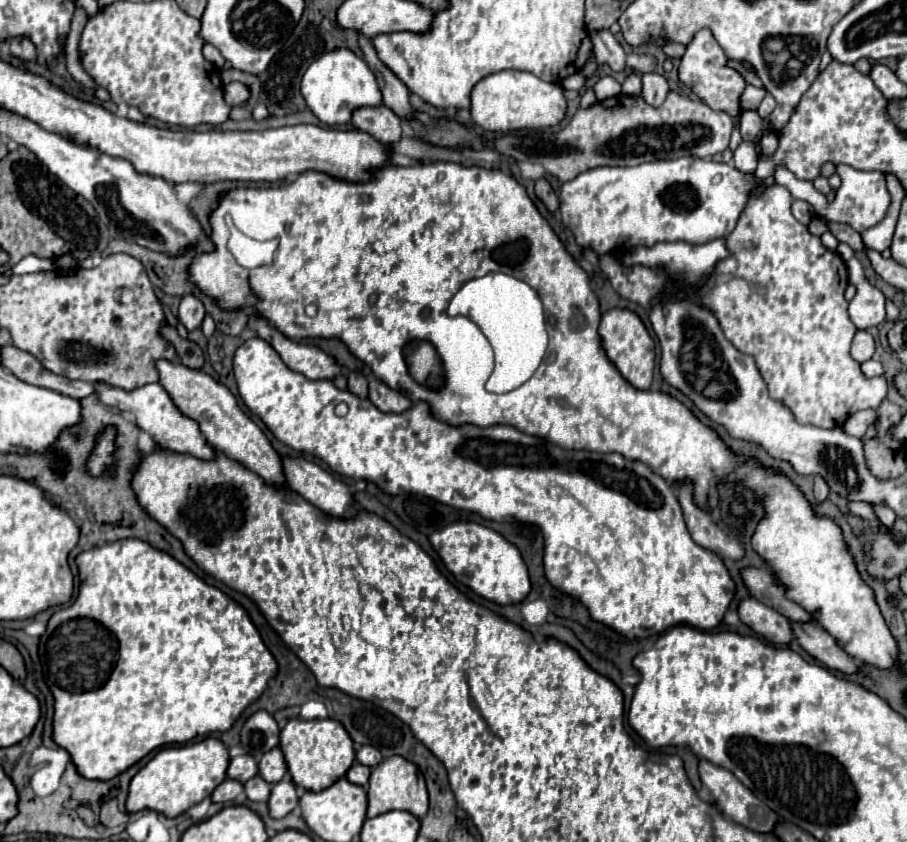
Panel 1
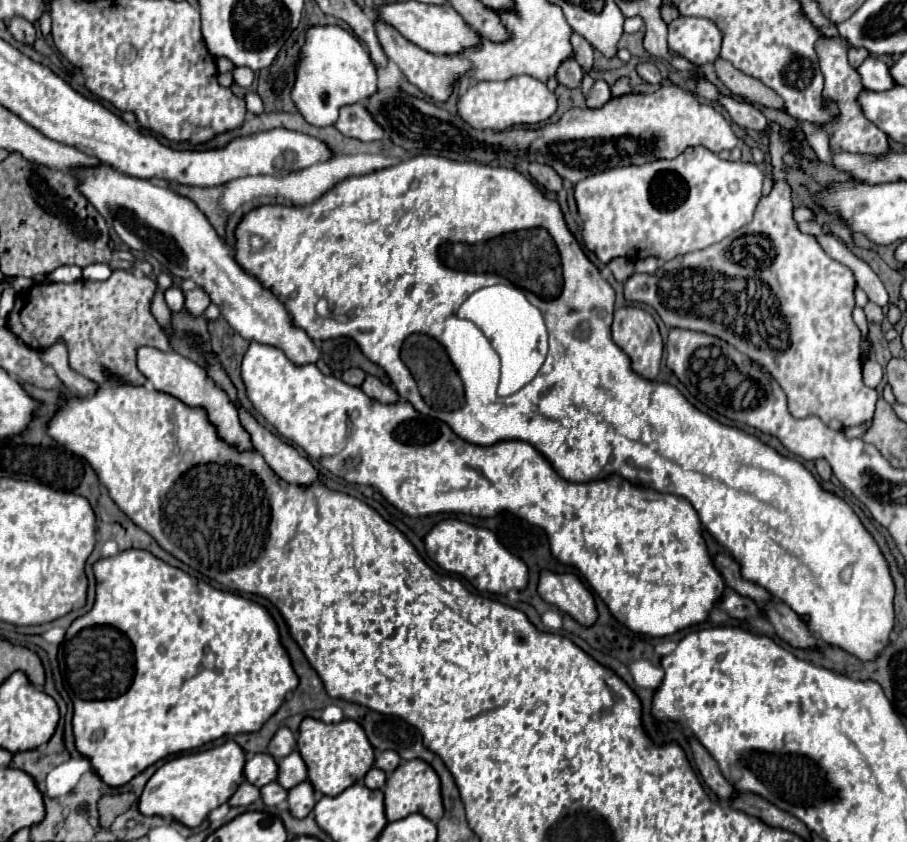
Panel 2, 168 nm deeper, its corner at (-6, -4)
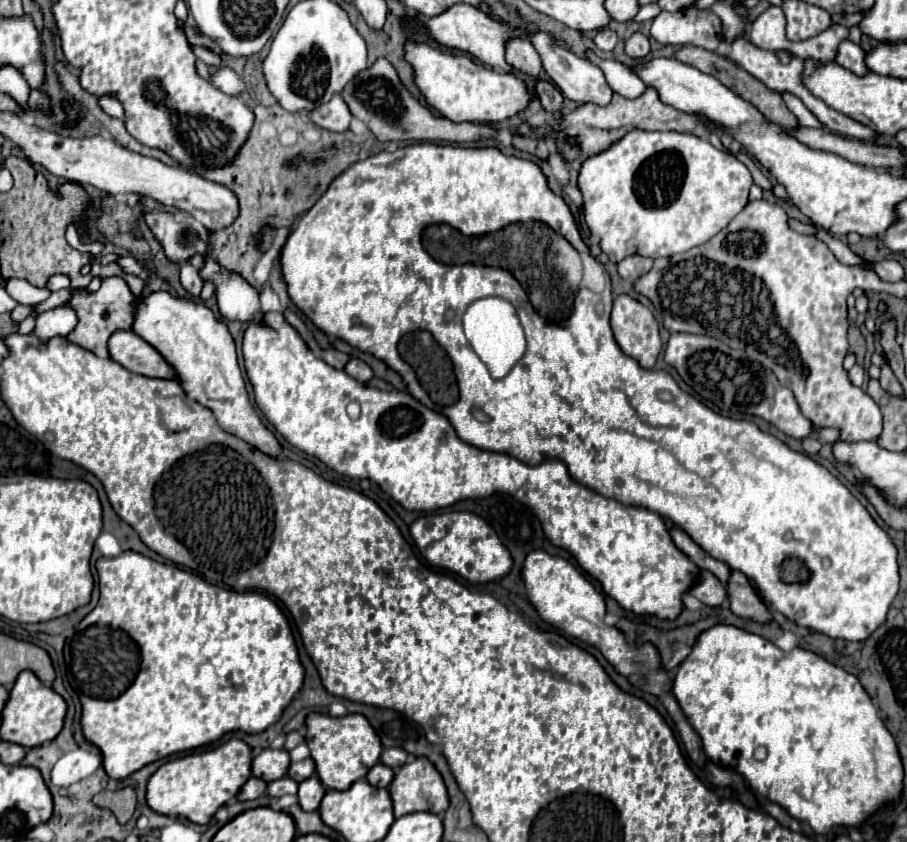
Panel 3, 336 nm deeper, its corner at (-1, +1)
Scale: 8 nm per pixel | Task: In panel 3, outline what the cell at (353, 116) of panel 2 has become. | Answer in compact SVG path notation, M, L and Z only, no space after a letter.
M335 95L329 103L309 111L309 117L315 125L327 129L327 131L347 131L351 125L351 111L347 111L347 103L343 103L341 95Z

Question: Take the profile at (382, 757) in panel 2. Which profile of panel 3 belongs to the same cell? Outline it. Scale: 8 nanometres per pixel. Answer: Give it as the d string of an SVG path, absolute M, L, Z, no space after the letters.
M383 749L379 761L381 761L383 765L391 767L393 771L397 771L397 769L407 761L407 753L405 753L403 749Z

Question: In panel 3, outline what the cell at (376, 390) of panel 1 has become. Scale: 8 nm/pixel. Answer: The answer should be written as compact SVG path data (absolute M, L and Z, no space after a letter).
M351 359L351 361L347 363L345 371L347 371L353 379L357 379L357 381L361 381L361 383L367 383L367 381L371 381L371 379L375 377L373 371L371 371L371 367L369 367L367 363L363 363L361 359Z

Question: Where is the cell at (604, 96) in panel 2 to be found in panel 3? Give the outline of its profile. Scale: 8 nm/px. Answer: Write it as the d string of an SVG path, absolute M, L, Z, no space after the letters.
M529 27L531 31L531 43L533 47L539 51L539 57L541 57L541 63L543 63L543 69L545 73L549 75L549 79L557 85L557 89L571 101L577 101L577 103L595 103L595 105L607 105L611 101L611 87L607 85L605 81L605 75L603 71L593 65L591 61L587 59L581 59L577 57L575 53L571 53L569 49L563 49L563 47L557 47L551 43L551 37L545 33L545 31L537 31L533 27Z

